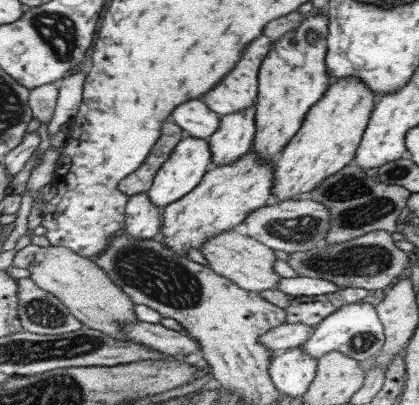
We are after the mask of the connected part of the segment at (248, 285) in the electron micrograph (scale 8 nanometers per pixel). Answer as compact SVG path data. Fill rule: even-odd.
M240 230L213 235L210 240L203 244L200 252L213 273L231 279L245 291L259 293L278 287L280 277L272 270L276 260L273 251L266 245L247 237Z

